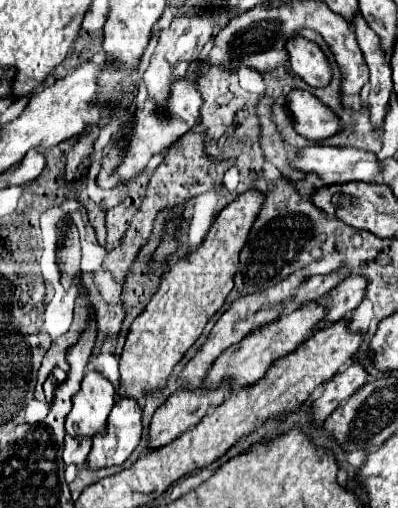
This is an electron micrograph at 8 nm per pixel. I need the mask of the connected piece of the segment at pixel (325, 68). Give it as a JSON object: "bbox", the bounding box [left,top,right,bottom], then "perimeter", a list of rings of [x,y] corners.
{"bbox":[286,34,332,88],"perimeter":[[[298,34],[288,38],[286,52],[290,56],[292,72],[300,76],[308,86],[318,88],[330,82],[330,76],[332,76],[330,64],[316,42],[310,42]]]}

